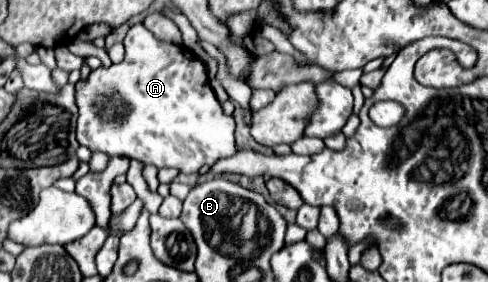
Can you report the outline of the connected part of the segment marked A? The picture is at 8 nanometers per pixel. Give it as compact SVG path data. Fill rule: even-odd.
M134 24L126 38L124 38L124 48L126 48L126 56L120 64L112 64L110 68L98 68L98 70L92 70L88 80L80 80L76 84L76 102L78 102L78 108L80 108L80 116L78 116L78 128L76 128L76 138L80 144L88 146L92 152L100 150L100 152L106 152L108 156L126 156L126 158L134 158L134 160L140 160L144 164L154 164L156 168L176 168L184 174L194 174L198 172L202 166L214 166L218 160L222 158L228 158L236 152L236 144L234 144L234 118L232 116L226 116L212 86L210 86L210 80L208 80L208 74L206 74L206 66L204 62L192 54L188 48L184 46L178 46L178 44L172 44L172 42L162 42L158 40L150 30L146 30L142 24Z

